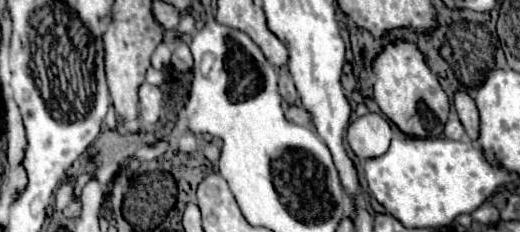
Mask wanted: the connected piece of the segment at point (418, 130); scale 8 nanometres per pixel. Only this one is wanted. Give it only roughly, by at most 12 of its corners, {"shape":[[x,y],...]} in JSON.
{"shape":[[414,41],[372,61],[374,101],[412,137],[442,135],[450,101]]}

